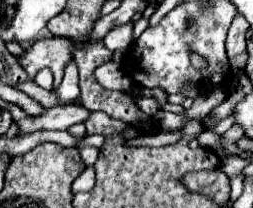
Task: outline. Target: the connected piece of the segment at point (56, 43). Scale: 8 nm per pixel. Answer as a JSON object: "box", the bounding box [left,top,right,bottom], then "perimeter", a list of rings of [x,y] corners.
{"box":[19,36,75,88],"perimeter":[[[53,36],[49,40],[37,40],[31,48],[27,48],[25,56],[21,56],[19,62],[23,64],[25,72],[31,78],[35,78],[37,70],[41,70],[43,66],[51,68],[51,72],[55,76],[53,86],[57,88],[59,82],[63,80],[65,66],[73,60],[73,50],[75,50],[75,44],[69,42],[69,38]]]}

